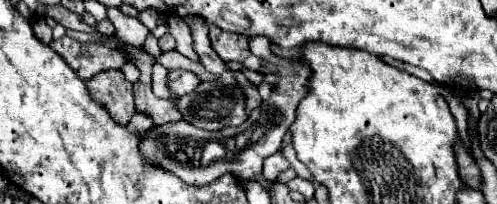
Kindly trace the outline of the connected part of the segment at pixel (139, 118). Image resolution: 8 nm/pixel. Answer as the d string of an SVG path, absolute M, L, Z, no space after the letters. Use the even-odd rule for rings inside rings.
M134 113L134 117L132 117L132 121L126 125L126 129L130 131L130 133L140 133L140 131L148 131L148 127L152 127L154 123L152 123L152 119L148 117L148 115L144 115L144 113Z

